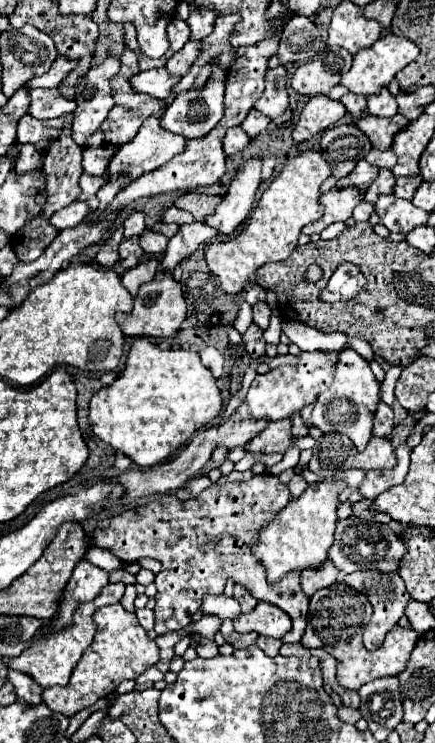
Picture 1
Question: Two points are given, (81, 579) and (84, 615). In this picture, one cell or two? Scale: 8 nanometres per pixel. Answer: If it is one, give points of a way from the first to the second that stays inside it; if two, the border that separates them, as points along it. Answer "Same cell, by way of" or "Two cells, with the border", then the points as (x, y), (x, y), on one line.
Two cells, with the border (61, 630), (74, 622), (74, 612), (78, 609), (78, 604), (95, 600), (95, 597), (98, 597), (99, 593), (102, 592), (102, 588), (109, 583)

